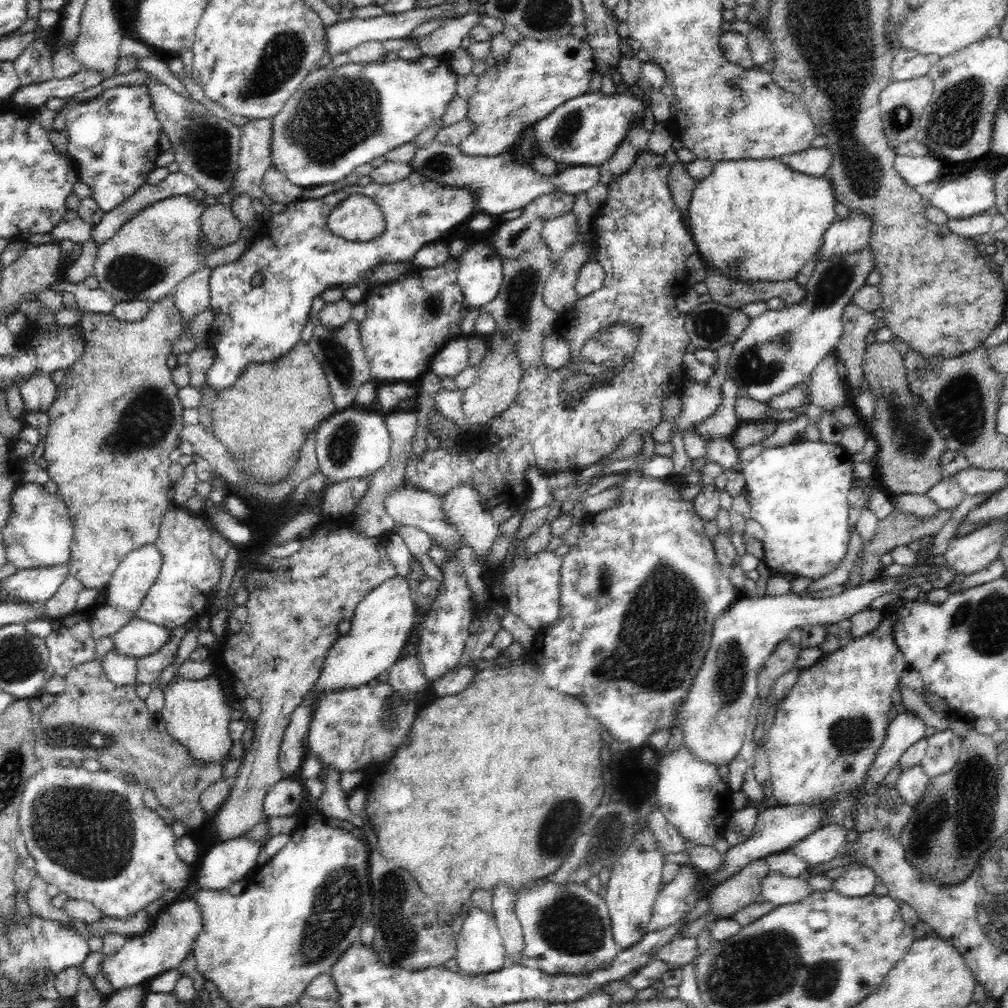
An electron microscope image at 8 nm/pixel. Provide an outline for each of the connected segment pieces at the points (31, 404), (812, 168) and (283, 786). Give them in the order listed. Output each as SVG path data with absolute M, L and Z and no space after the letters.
M34 374L20 383L24 409L29 412L47 412L54 404L58 393L53 376Z
M810 147L808 150L796 154L785 155L781 159L792 168L810 176L824 177L832 164L832 151L828 147Z
M285 776L266 793L263 800L264 816L277 818L296 815L306 794L304 784Z

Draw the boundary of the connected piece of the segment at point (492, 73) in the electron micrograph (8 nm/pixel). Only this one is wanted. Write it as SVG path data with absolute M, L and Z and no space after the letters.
M572 34L548 40L522 37L521 41L513 44L509 59L505 63L496 62L496 66L487 68L487 71L478 77L476 90L467 101L466 120L470 120L475 128L473 134L466 136L459 144L461 153L466 156L498 156L508 151L518 141L522 130L534 126L567 100L590 92L588 84L597 67L591 46L586 40L575 38Z

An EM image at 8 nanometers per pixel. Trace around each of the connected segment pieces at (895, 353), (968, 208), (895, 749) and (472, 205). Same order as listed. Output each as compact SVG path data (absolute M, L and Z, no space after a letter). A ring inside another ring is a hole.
M894 341L867 345L863 355L864 379L877 399L868 432L879 446L875 454L878 476L890 494L925 494L943 477L938 460L947 448L922 396L911 393L906 380L907 371Z
M974 166L957 178L943 180L927 204L946 213L951 219L968 218L986 213L996 204L994 178L996 170Z
M908 710L898 713L889 722L886 740L876 754L874 762L870 764L866 782L860 789L871 791L880 786L890 767L897 764L906 749L918 740L927 738L929 732L926 723L916 713Z
M413 170L410 174L408 174L408 176L400 180L396 180L396 182L392 182L392 184L380 185L371 181L370 184L366 185L348 185L347 187L344 187L344 190L339 189L321 198L307 200L300 198L293 203L289 203L286 205L286 208L282 213L273 214L270 220L262 221L261 225L249 235L248 249L246 249L237 261L228 264L220 264L220 266L216 266L216 268L211 269L211 276L209 280L209 308L212 313L214 313L214 320L206 342L212 352L214 352L214 361L212 367L208 370L204 386L210 386L217 392L222 392L226 390L226 388L232 388L232 383L235 380L238 380L240 374L243 374L244 368L248 368L248 364L264 364L278 360L280 356L284 356L286 352L289 352L292 347L296 346L296 342L298 342L298 340L301 340L301 333L310 317L311 304L314 297L321 295L326 288L335 286L346 288L349 286L367 285L367 276L376 265L382 263L412 261L414 255L420 250L420 248L427 244L434 243L435 241L444 239L448 230L452 230L452 228L459 228L463 222L466 222L466 220L469 220L471 217L478 214L478 212L480 212L480 210L478 210L477 207L475 194L473 194L469 188L452 188L451 186L444 186L442 184L438 184L435 180L426 180L419 172L414 172ZM350 194L369 196L372 200L374 200L378 207L380 207L380 210L384 213L384 221L386 221L386 230L384 230L380 236L376 236L376 238L372 238L372 240L368 240L368 242L358 242L357 240L344 240L341 236L336 236L329 230L329 227L327 226L329 214L332 210L334 210L334 208L336 208L336 206L338 206L338 204L340 204L340 202L342 202L342 200L344 200L344 198L348 198Z

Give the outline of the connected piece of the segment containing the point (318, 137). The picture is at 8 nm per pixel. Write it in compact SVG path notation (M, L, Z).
M422 55L416 60L394 59L370 64L347 63L337 67L314 68L278 114L272 117L272 165L292 184L304 188L344 180L357 166L368 164L386 152L411 142L442 118L448 102L456 96L458 75L450 68L450 55Z

